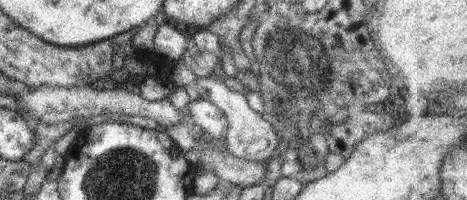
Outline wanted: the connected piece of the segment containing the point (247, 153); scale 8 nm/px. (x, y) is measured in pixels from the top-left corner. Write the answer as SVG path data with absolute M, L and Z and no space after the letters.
M217 76L210 79L199 77L194 82L194 87L199 93L199 98L215 105L221 113L224 114L228 123L225 131L226 150L237 159L245 161L257 161L265 163L268 159L275 156L275 146L277 145L277 136L269 122L262 119L261 115L252 111L247 104L245 95L238 87L235 87L231 81L225 77Z

